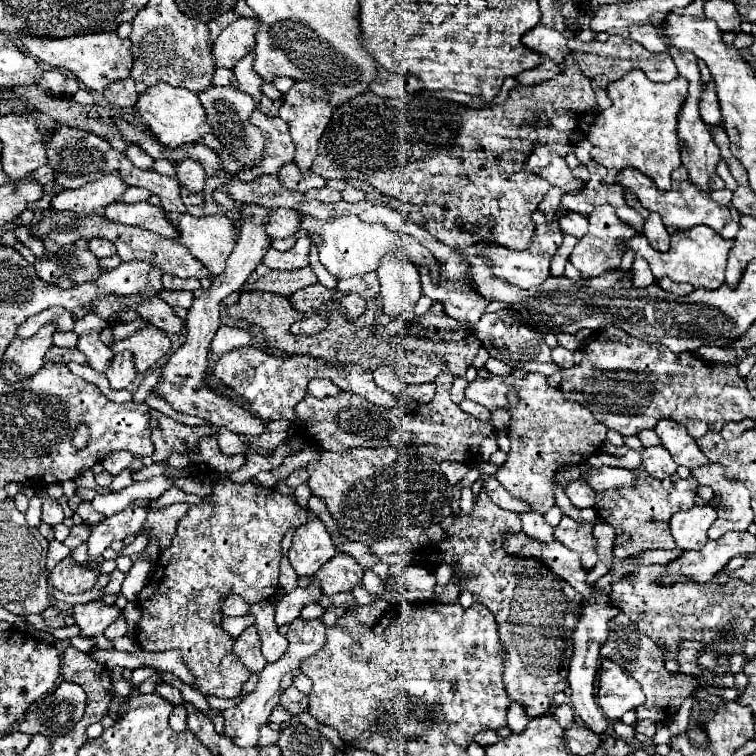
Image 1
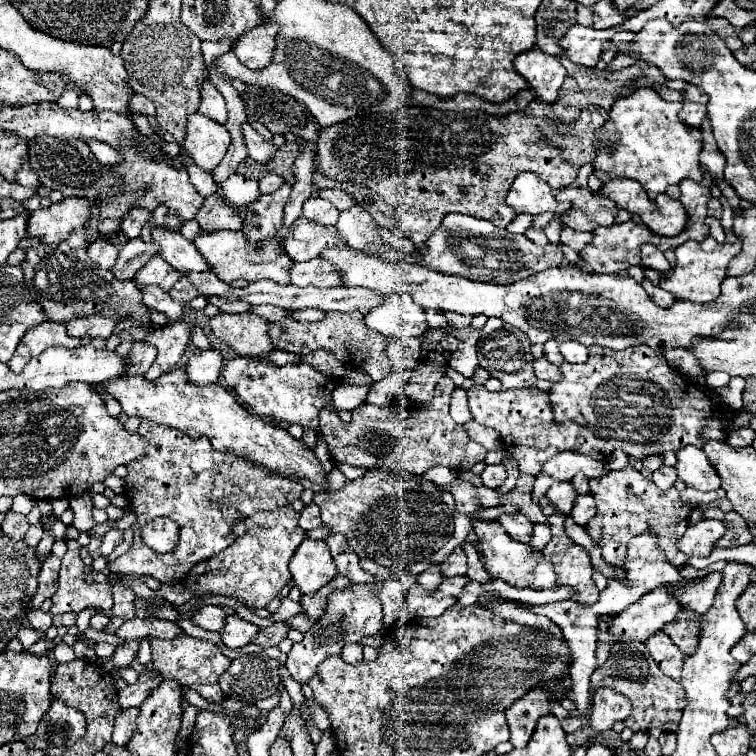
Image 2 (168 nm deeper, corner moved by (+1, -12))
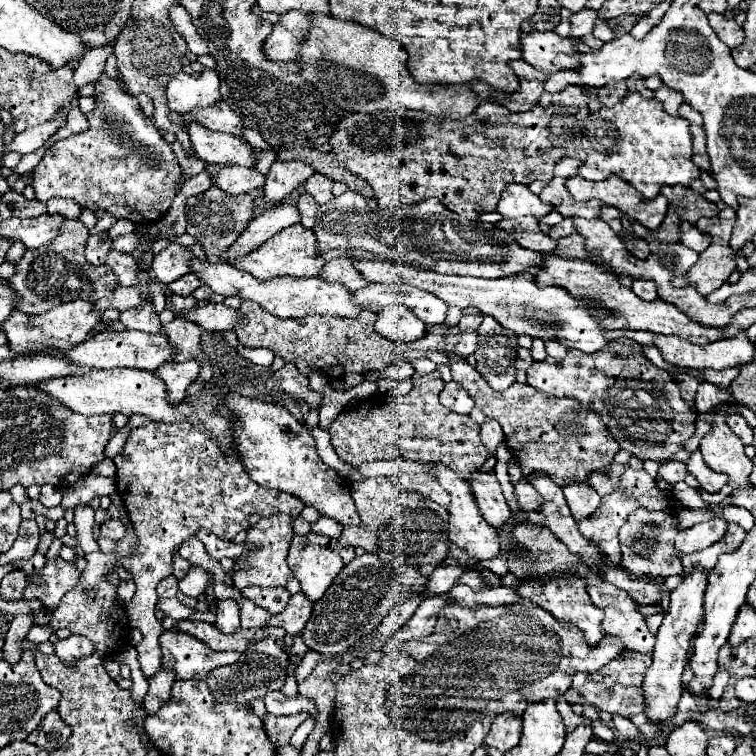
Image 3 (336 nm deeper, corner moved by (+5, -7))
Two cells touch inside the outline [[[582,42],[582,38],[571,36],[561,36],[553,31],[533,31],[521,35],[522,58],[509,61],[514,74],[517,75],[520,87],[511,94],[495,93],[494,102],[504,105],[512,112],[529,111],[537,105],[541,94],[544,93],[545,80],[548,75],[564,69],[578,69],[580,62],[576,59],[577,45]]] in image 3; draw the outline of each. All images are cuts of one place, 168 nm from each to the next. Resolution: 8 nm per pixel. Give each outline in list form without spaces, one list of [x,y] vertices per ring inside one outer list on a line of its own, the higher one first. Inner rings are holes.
[[[533,31],[521,35],[522,58],[535,69],[552,75],[564,69],[578,69],[577,45],[582,38],[561,36],[553,31]]]
[[[523,58],[509,61],[508,64],[517,75],[520,87],[511,94],[495,93],[495,97],[491,99],[495,99],[494,102],[504,105],[512,112],[529,111],[537,105],[541,94],[544,93],[545,80],[548,75],[526,63]]]

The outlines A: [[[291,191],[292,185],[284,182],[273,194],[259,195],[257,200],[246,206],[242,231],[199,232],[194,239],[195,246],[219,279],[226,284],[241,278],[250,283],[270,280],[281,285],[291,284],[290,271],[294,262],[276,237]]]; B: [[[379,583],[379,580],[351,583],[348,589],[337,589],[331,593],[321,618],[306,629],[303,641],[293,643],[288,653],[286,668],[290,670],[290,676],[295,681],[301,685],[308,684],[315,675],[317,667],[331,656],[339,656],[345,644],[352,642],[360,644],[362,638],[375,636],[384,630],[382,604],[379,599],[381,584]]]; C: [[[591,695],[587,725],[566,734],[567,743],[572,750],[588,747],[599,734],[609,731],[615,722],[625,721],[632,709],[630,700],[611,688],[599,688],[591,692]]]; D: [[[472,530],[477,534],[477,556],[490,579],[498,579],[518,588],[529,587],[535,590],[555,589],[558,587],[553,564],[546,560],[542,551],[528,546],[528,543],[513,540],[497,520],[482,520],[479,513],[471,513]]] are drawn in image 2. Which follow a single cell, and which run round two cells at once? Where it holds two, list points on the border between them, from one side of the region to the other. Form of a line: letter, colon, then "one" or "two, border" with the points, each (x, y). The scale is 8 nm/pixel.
A: two, border (241, 231), (253, 242), (260, 242), (268, 237), (275, 237)
B: one
C: one
D: one

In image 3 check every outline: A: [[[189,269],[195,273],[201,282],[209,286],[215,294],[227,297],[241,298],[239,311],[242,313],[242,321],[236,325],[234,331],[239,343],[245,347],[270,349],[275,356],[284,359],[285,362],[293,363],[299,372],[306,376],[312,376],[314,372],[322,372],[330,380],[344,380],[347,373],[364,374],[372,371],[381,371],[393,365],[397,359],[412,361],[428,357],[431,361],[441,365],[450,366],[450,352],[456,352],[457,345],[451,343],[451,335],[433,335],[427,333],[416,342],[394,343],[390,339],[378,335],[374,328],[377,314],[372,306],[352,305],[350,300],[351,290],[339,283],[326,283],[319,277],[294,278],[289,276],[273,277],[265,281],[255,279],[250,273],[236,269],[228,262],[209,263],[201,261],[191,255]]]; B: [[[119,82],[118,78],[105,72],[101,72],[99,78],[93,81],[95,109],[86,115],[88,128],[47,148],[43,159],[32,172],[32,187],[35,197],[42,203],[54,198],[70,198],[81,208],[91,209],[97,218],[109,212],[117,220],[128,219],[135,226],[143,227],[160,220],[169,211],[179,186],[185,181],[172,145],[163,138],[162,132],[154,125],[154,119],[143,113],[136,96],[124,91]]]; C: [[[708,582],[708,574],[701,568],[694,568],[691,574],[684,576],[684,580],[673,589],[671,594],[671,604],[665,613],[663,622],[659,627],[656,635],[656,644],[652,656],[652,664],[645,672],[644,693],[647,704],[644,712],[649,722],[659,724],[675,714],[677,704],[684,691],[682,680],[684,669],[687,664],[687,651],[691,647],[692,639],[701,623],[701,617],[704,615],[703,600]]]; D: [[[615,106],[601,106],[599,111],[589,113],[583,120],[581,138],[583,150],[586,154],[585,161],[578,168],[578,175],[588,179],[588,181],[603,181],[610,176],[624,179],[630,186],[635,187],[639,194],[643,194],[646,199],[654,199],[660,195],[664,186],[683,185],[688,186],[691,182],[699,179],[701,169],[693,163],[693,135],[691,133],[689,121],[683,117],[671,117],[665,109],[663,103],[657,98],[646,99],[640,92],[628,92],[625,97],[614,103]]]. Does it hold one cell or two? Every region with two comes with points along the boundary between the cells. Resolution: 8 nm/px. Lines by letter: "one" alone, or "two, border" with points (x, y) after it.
A: two, border (242, 300), (252, 300), (282, 318), (313, 315), (354, 317), (364, 308), (372, 309)
B: one
C: one
D: one

